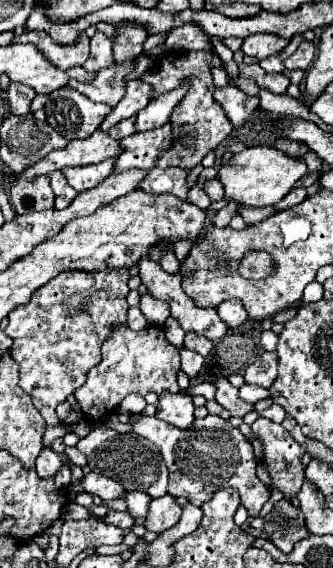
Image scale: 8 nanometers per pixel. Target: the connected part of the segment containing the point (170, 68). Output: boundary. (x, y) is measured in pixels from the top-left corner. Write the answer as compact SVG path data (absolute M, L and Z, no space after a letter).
M199 50L199 52L167 52L163 54L163 58L157 58L155 68L151 68L149 72L143 74L143 82L151 84L151 98L161 96L165 92L171 92L179 86L183 86L183 82L189 84L189 90L185 92L185 96L181 98L181 102L175 106L173 114L171 114L171 148L167 152L163 152L155 166L159 168L169 168L169 166L179 166L179 168L195 168L203 156L217 148L233 130L231 122L227 120L227 116L223 114L223 110L217 106L215 98L213 98L213 76L211 76L211 68L221 66L219 62L219 54L211 52L211 50Z

